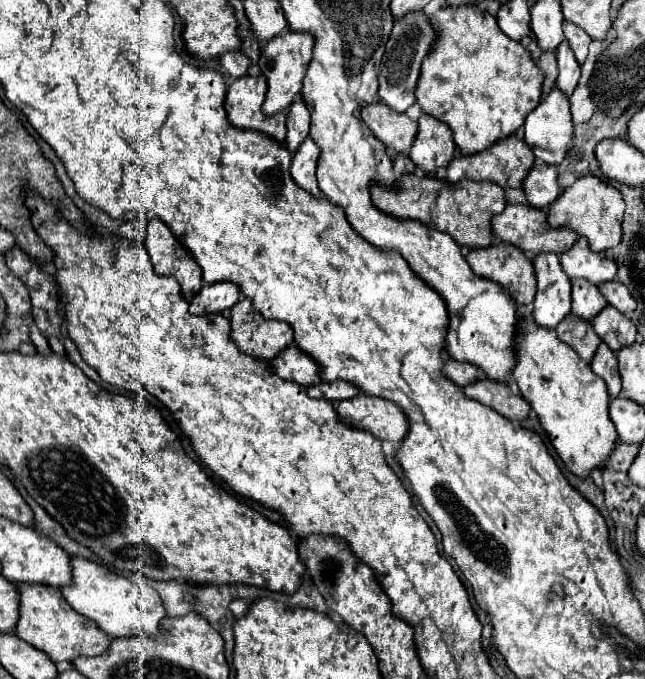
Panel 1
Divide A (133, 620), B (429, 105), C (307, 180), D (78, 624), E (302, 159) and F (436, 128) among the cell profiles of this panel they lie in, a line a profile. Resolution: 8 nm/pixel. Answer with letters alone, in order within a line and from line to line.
A
B
C E
D
F

